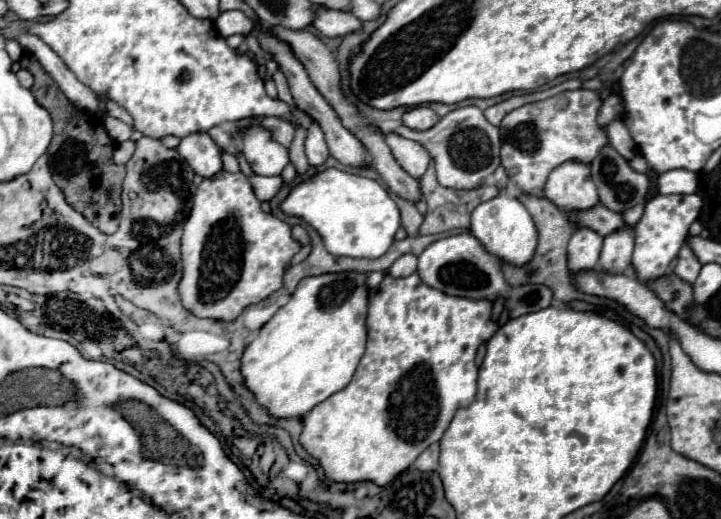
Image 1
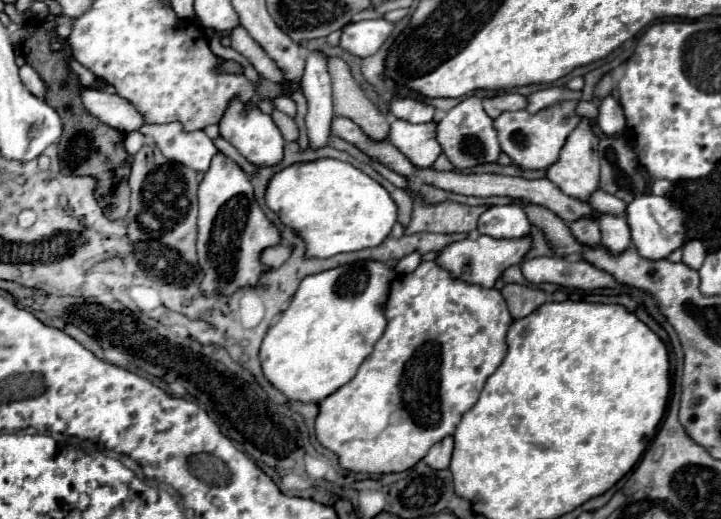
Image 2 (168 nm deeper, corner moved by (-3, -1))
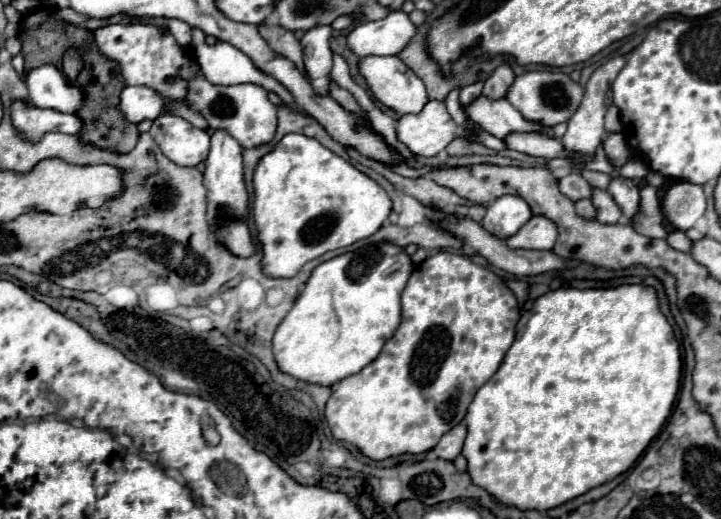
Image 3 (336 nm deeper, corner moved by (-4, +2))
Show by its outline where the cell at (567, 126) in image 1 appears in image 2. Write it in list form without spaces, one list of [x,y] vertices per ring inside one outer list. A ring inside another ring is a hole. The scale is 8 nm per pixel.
[[[565,100],[565,102],[553,104],[549,108],[543,108],[535,114],[531,114],[527,110],[501,114],[495,120],[501,150],[511,158],[511,162],[515,166],[519,166],[523,170],[547,170],[549,166],[553,166],[559,160],[561,146],[565,146],[567,136],[581,122],[581,116],[575,112],[577,104],[579,104],[577,100]]]

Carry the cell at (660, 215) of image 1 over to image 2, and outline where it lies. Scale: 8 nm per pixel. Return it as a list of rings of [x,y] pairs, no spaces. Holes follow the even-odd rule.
[[[643,194],[627,204],[627,224],[631,226],[633,246],[637,248],[639,256],[647,260],[665,260],[673,250],[683,246],[687,234],[687,218],[689,212],[683,208],[683,204],[665,196]]]

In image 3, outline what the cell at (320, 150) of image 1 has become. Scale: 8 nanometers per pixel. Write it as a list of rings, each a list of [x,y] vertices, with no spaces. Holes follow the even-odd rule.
[[[316,25],[306,29],[300,43],[304,51],[304,65],[312,77],[314,91],[328,95],[330,71],[332,71],[332,51],[330,51],[332,25]]]

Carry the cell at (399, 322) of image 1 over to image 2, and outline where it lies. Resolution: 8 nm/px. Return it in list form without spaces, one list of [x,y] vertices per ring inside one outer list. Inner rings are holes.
[[[421,262],[417,266],[417,270],[413,270],[411,274],[399,276],[391,282],[391,290],[389,296],[383,304],[383,314],[387,318],[387,326],[383,336],[377,340],[377,344],[373,346],[373,352],[365,358],[365,362],[359,366],[357,374],[345,384],[341,386],[337,392],[333,392],[331,396],[327,396],[323,402],[319,402],[319,414],[315,420],[315,438],[319,440],[319,444],[331,452],[337,454],[339,458],[339,466],[351,472],[361,472],[361,474],[395,474],[395,472],[405,472],[409,468],[413,468],[427,452],[433,444],[437,444],[439,440],[443,440],[445,436],[451,436],[461,420],[461,416],[465,412],[469,412],[481,390],[485,380],[497,370],[497,366],[503,362],[505,358],[505,334],[511,326],[511,316],[507,310],[507,304],[501,296],[499,290],[491,288],[481,288],[481,286],[467,286],[465,282],[455,282],[449,278],[449,274],[445,270],[439,270],[439,266],[435,266],[435,262]]]

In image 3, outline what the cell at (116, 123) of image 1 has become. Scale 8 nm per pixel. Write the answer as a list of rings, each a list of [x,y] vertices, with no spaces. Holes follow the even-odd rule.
[[[160,115],[154,119],[150,135],[156,139],[164,155],[176,165],[194,167],[208,157],[210,135],[182,117]]]

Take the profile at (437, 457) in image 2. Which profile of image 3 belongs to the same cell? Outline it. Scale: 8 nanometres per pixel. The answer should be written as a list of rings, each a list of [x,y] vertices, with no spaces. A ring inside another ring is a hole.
[[[460,423],[460,425],[456,425],[454,429],[450,429],[450,431],[440,439],[440,443],[438,443],[432,451],[434,451],[436,457],[440,457],[440,459],[454,461],[454,459],[460,455],[462,447],[464,447],[466,435],[468,435],[468,429],[466,429],[464,423]]]

